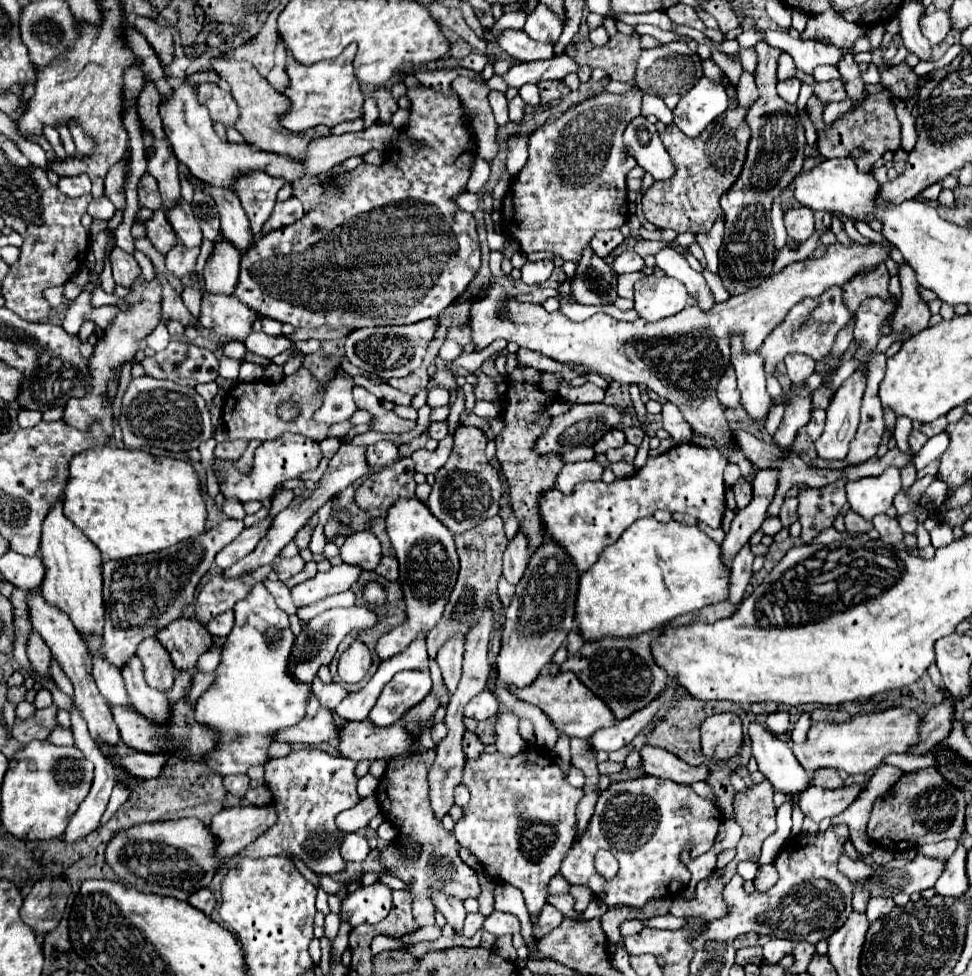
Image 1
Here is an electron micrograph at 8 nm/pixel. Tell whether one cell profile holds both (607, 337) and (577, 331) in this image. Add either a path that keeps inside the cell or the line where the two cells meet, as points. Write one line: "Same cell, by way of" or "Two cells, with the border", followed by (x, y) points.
Same cell, by way of (592, 334)

